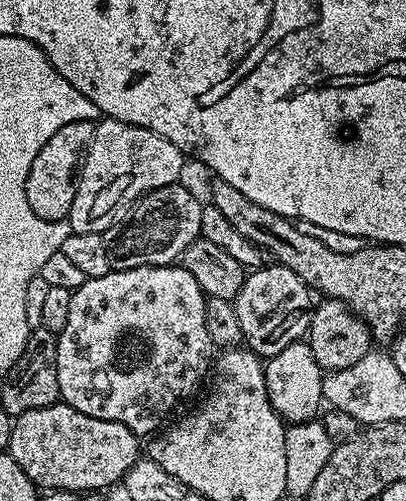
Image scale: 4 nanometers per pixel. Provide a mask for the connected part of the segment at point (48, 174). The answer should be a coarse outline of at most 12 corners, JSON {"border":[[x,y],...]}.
{"border":[[94,124],[63,125],[35,153],[27,205],[47,221],[69,218],[83,148]]}

